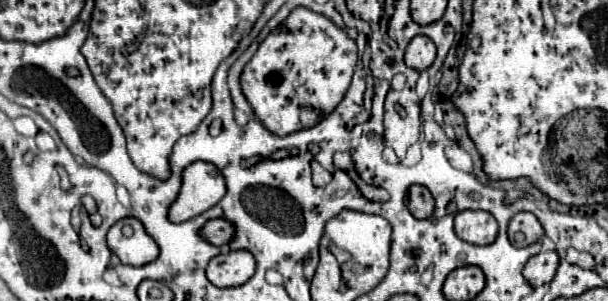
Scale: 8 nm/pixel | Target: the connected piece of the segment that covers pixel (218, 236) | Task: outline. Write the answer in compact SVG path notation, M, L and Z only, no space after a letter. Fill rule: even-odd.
M211 219L211 221L207 221L207 225L201 229L201 235L203 235L209 243L213 243L213 245L217 245L217 247L223 247L223 245L229 245L229 241L233 239L235 227L233 227L233 223L229 223L227 219Z

